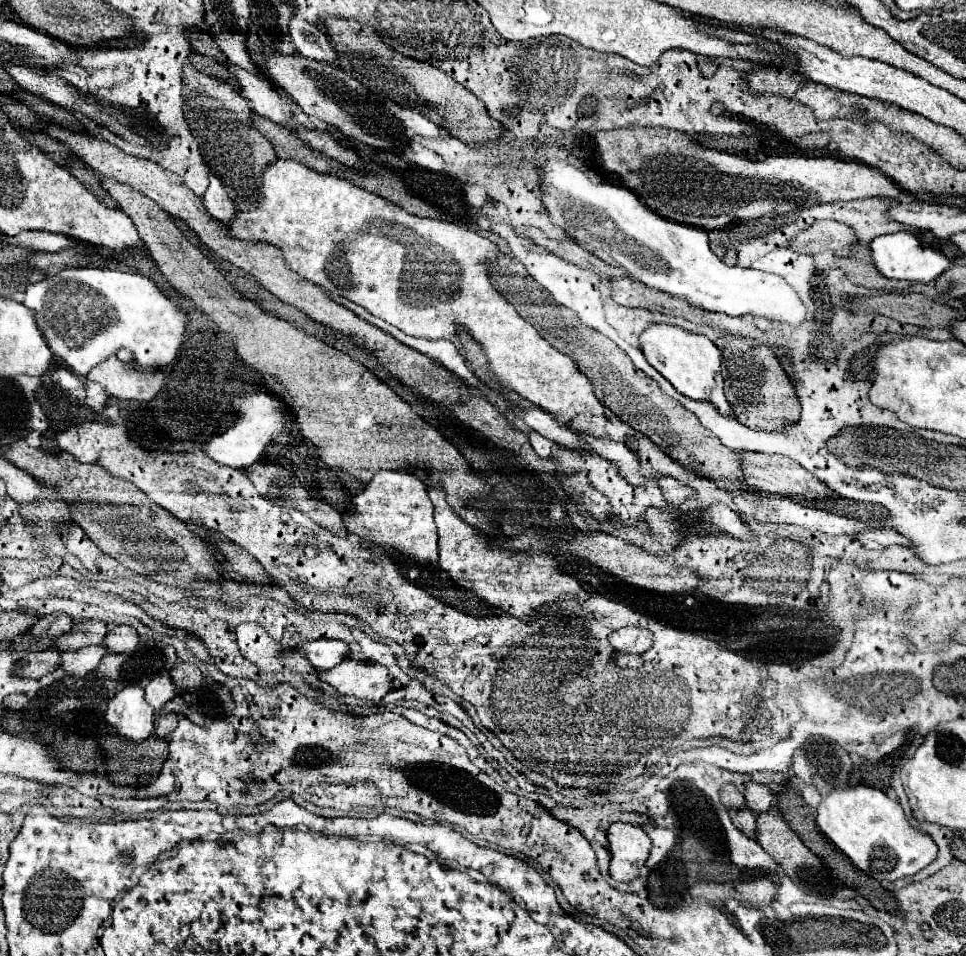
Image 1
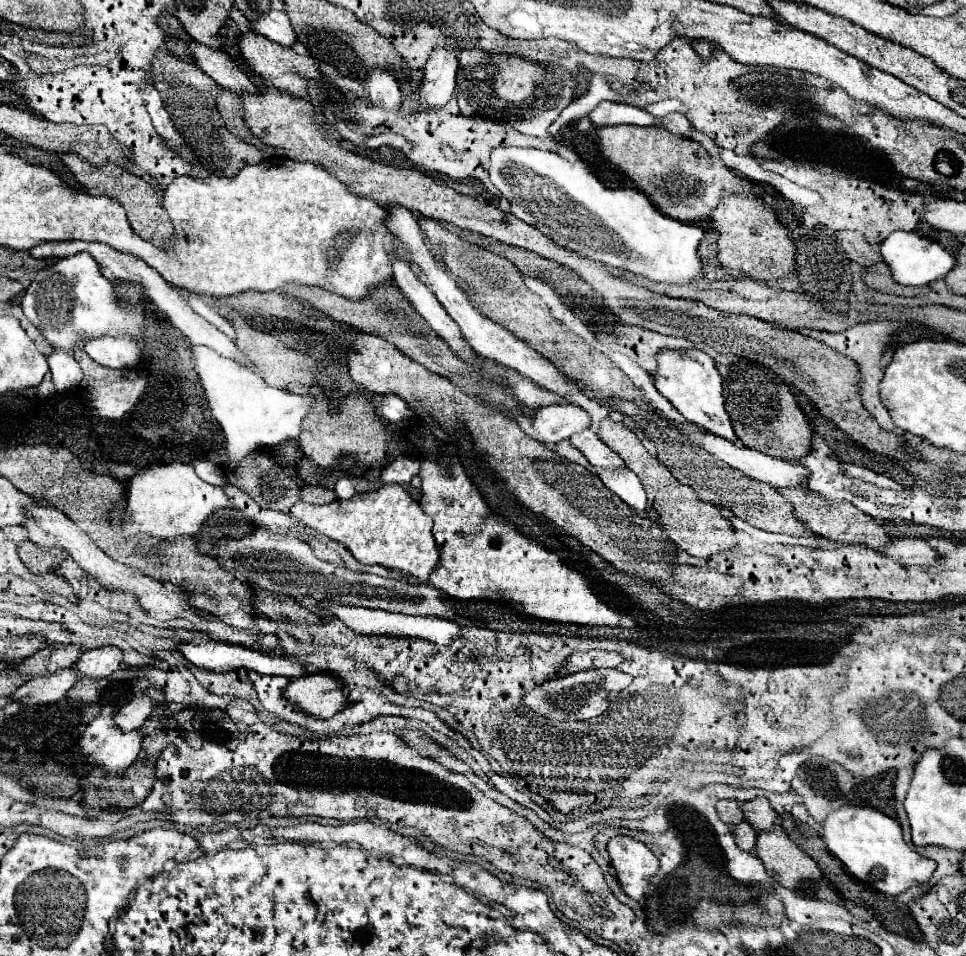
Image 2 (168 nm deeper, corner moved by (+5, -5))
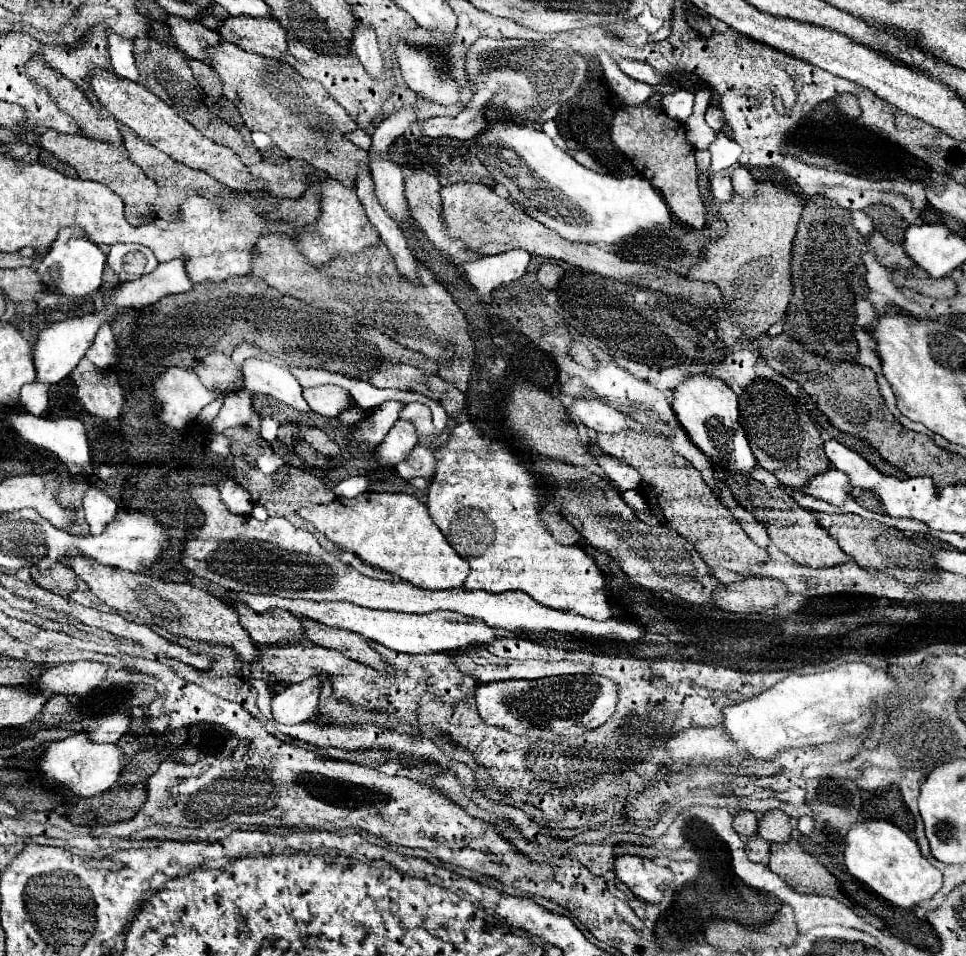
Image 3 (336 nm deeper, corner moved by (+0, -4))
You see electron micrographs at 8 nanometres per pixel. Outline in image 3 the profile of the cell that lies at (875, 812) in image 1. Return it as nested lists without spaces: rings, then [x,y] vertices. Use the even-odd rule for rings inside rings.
[[[869,820],[851,826],[845,846],[845,864],[855,880],[869,886],[887,902],[907,910],[931,900],[943,886],[941,872],[927,858],[923,858],[917,842],[901,828],[883,820]]]

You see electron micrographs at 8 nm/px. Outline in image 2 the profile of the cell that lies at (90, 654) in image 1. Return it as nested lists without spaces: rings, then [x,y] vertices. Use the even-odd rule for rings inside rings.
[[[74,667],[32,677],[28,683],[24,683],[18,691],[12,693],[12,699],[22,701],[24,705],[46,705],[62,699],[72,685],[80,679],[80,673]]]

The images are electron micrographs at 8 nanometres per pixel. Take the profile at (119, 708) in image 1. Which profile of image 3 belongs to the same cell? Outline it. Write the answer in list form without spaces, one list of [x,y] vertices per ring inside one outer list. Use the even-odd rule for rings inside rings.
[[[73,734],[61,742],[51,742],[39,756],[39,772],[43,774],[45,786],[65,788],[75,796],[89,798],[109,790],[123,768],[123,752],[115,744],[93,744],[85,734]]]

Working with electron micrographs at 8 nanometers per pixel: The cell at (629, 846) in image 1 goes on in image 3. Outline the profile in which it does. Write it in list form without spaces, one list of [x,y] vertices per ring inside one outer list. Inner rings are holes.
[[[621,856],[615,860],[617,878],[641,900],[659,904],[663,892],[673,884],[673,872],[649,858]]]

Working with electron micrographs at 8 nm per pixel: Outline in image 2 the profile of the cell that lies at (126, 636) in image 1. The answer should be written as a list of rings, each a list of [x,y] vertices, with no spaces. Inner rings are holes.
[[[106,645],[84,651],[80,659],[74,663],[74,669],[78,669],[82,677],[108,677],[120,667],[120,663],[122,663],[122,649]]]

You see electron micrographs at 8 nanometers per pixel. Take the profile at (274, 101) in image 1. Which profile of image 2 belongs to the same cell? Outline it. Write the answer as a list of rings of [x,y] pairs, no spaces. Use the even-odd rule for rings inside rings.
[[[192,43],[190,49],[196,57],[198,67],[204,73],[208,73],[220,87],[224,87],[236,95],[244,95],[244,93],[256,95],[258,93],[258,89],[250,81],[250,77],[224,51],[214,51],[214,49],[208,49],[200,43]]]

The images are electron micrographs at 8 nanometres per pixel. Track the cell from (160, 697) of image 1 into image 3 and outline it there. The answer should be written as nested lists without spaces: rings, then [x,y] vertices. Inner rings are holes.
[[[107,714],[97,718],[91,726],[83,728],[91,742],[99,744],[115,744],[129,730],[129,718],[125,714]]]

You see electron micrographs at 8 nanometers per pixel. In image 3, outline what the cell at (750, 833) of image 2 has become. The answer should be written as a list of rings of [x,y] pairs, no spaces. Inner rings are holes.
[[[753,836],[753,838],[747,838],[745,842],[745,852],[749,856],[751,862],[757,862],[757,864],[767,864],[769,862],[769,852],[771,852],[771,844],[761,840],[761,836]]]

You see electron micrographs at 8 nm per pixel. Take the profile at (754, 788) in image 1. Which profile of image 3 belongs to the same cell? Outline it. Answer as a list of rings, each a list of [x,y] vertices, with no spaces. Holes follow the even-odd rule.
[[[769,810],[765,814],[759,816],[759,830],[757,834],[761,838],[765,838],[767,842],[777,842],[777,844],[783,844],[791,838],[791,822],[789,822],[789,816],[781,810]]]

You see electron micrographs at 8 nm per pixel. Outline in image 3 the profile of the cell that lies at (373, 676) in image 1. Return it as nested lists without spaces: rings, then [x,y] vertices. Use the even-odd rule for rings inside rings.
[[[307,678],[299,684],[289,684],[273,696],[271,712],[281,724],[303,724],[317,714],[319,678]]]

